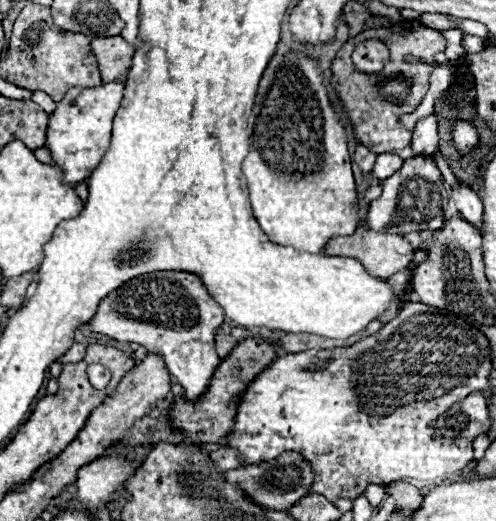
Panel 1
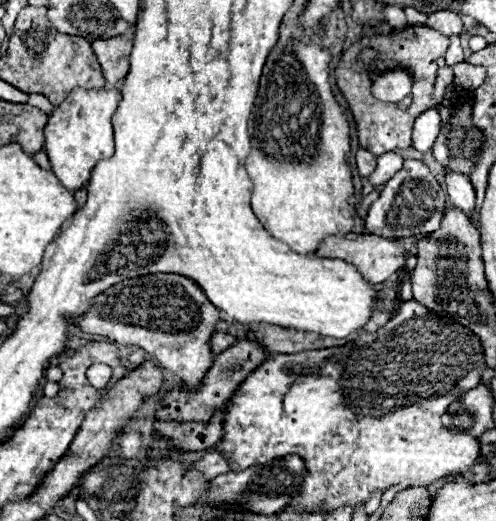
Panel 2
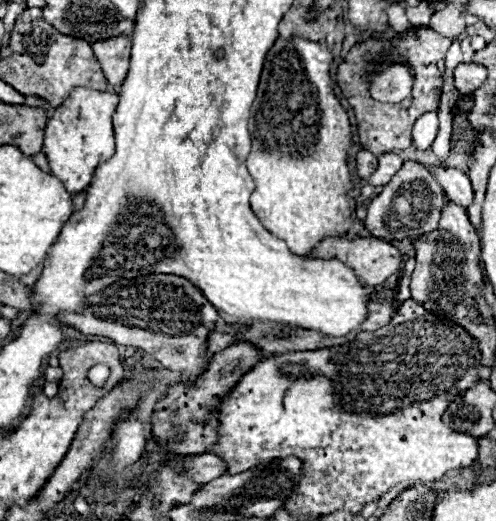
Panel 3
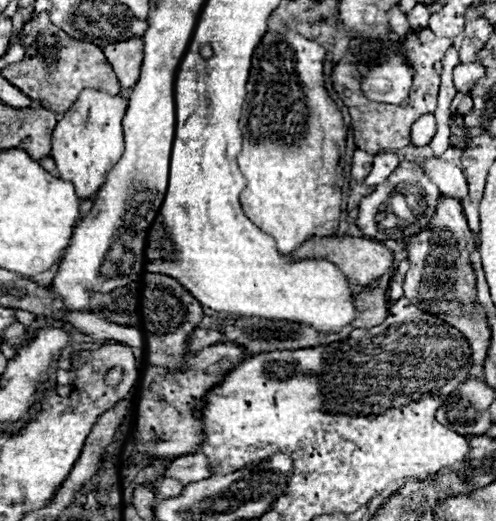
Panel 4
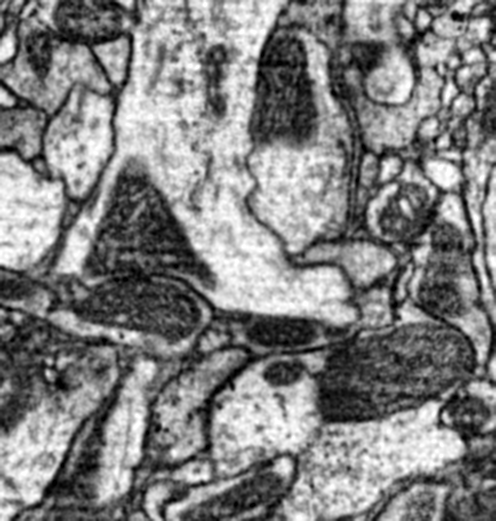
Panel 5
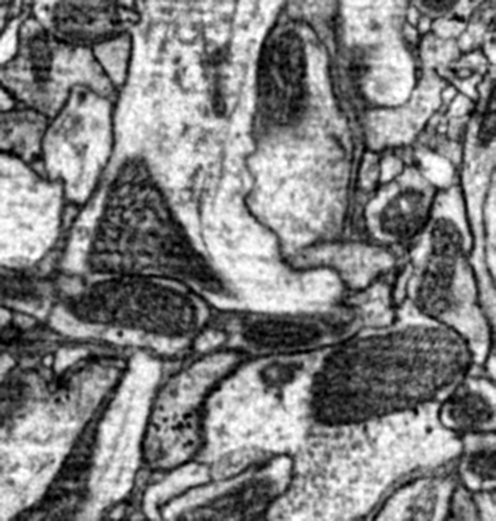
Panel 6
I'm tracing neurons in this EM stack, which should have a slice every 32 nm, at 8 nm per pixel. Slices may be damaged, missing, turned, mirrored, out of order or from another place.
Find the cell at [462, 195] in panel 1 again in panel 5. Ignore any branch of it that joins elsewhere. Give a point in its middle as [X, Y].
[450, 178]

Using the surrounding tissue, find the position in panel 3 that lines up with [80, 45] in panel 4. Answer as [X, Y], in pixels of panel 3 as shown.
[69, 43]

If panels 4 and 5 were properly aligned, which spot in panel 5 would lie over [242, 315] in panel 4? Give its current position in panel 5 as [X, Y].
[253, 317]

